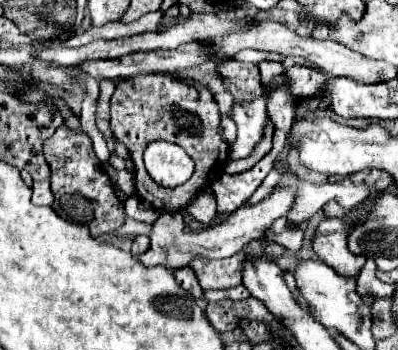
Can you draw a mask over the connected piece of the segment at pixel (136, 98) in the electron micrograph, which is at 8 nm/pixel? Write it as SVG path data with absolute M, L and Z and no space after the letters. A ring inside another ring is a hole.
M135 75L119 81L111 97L111 131L115 139L127 147L131 161L135 163L135 187L139 199L153 205L157 211L169 211L169 201L177 201L177 195L193 195L197 187L211 181L223 167L221 153L229 153L229 145L221 137L219 121L221 115L215 95L205 87L193 89L169 75ZM151 141L177 143L195 161L195 173L185 185L165 189L153 181L145 181L143 151Z

